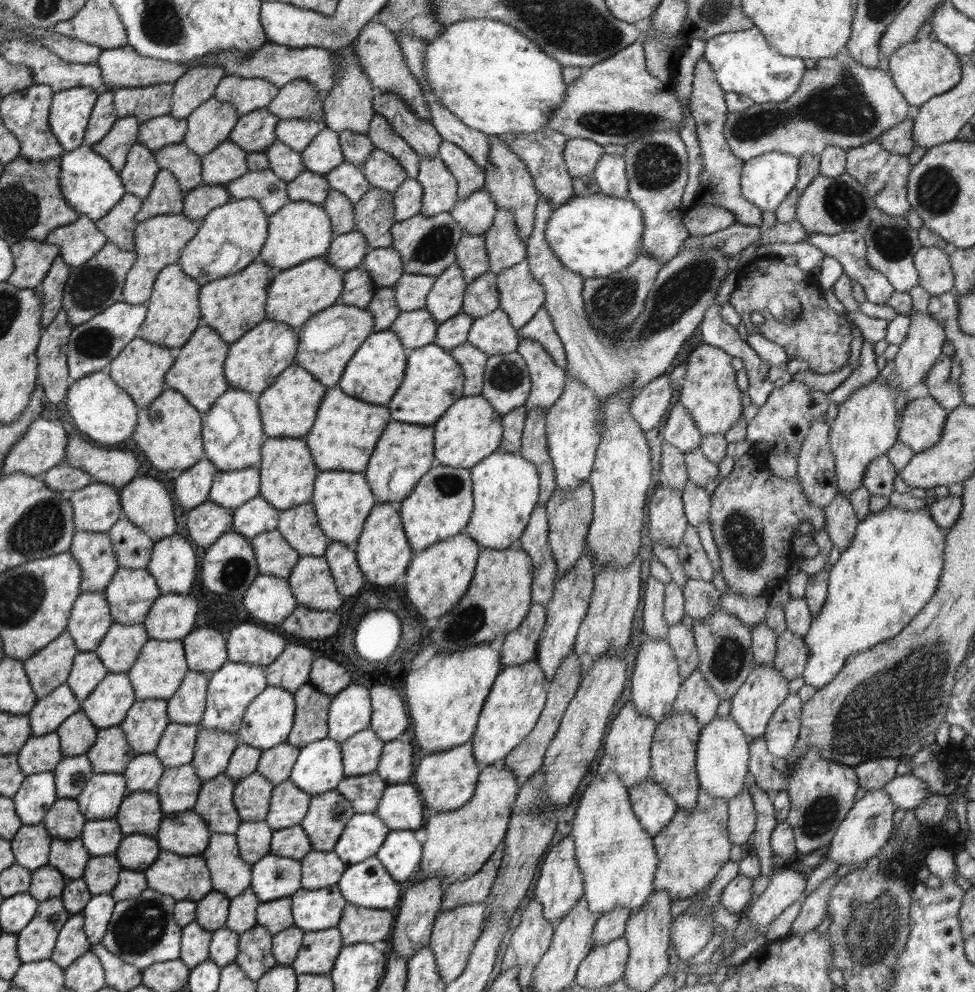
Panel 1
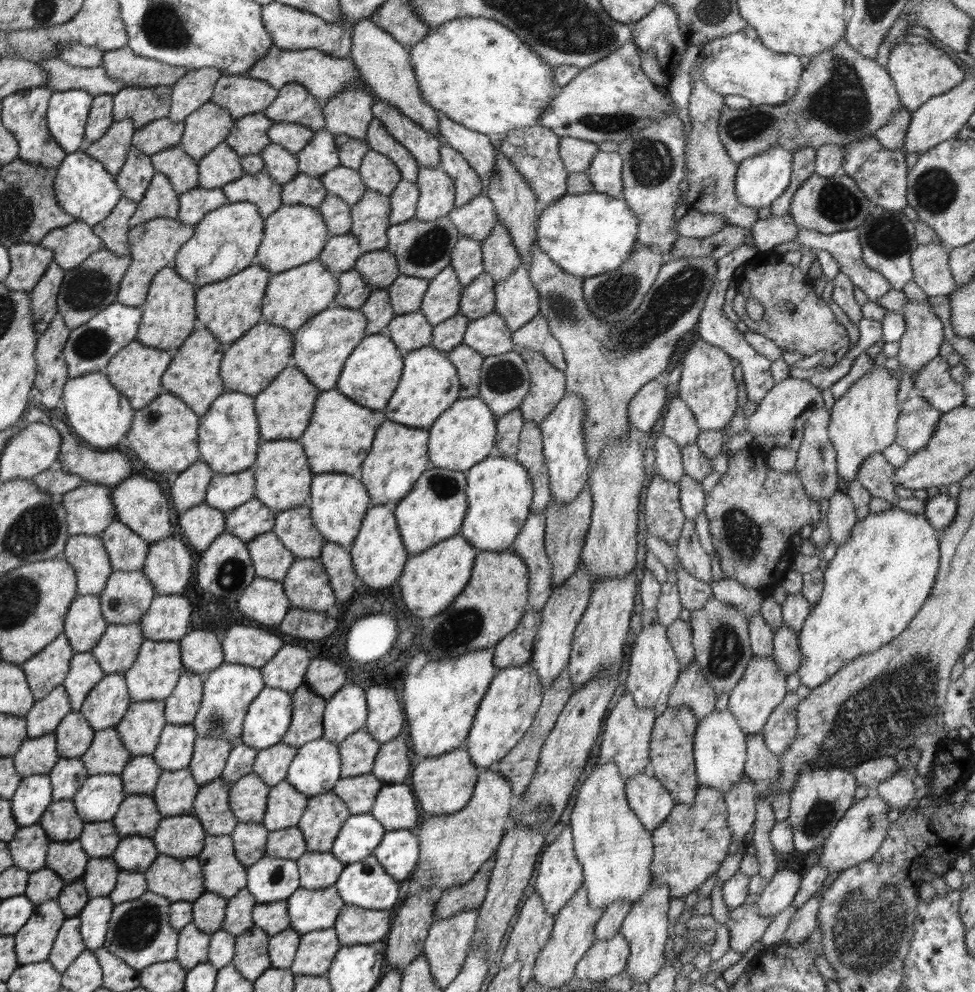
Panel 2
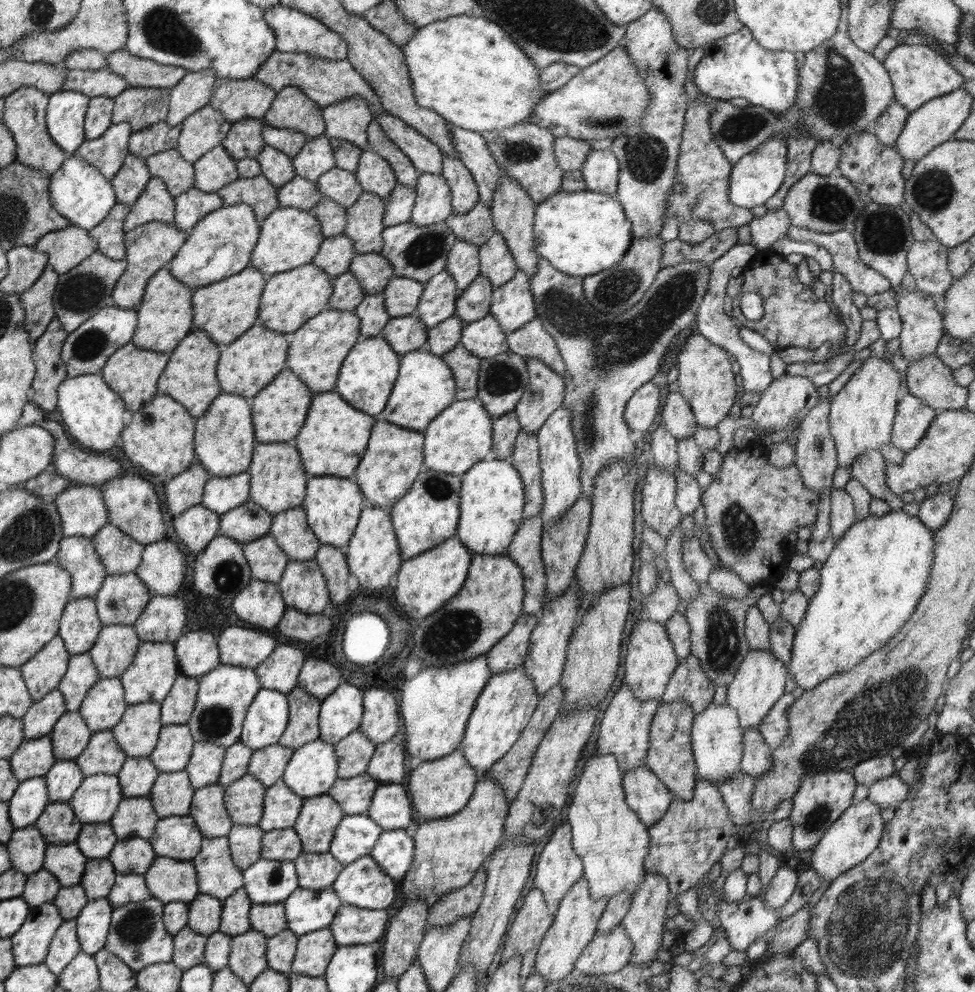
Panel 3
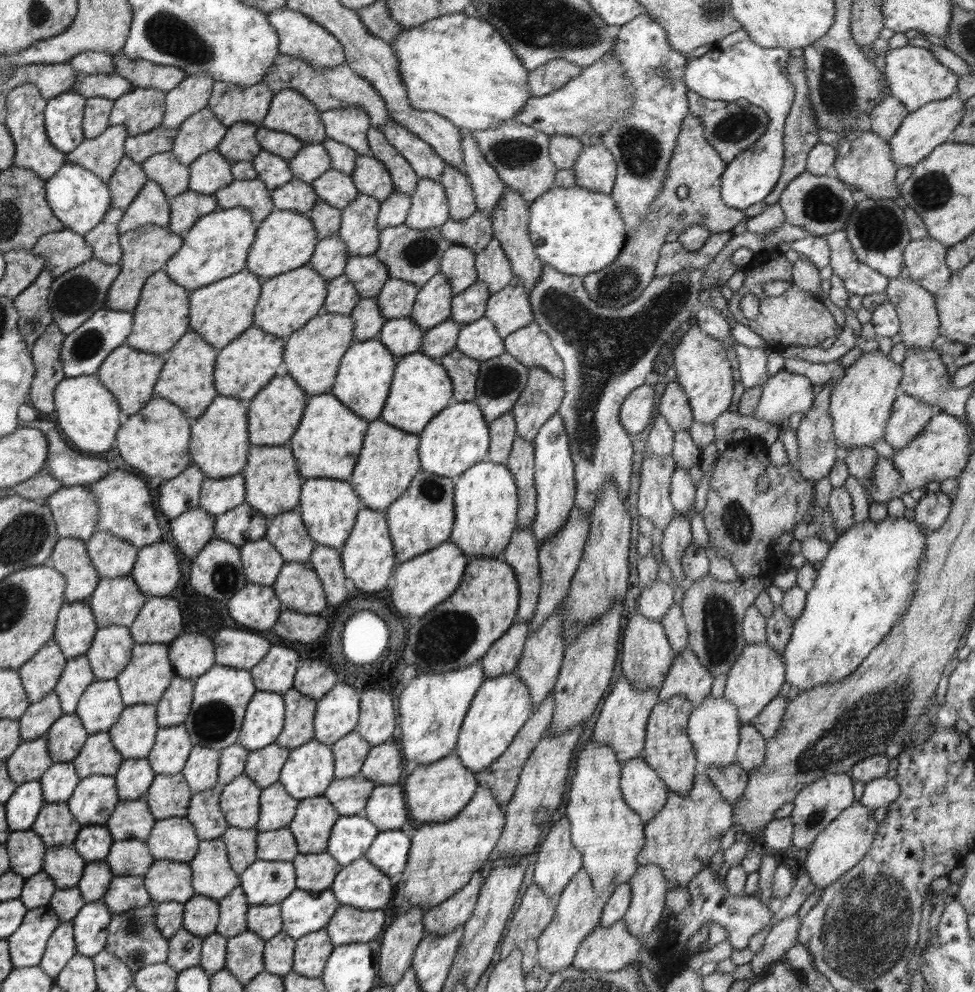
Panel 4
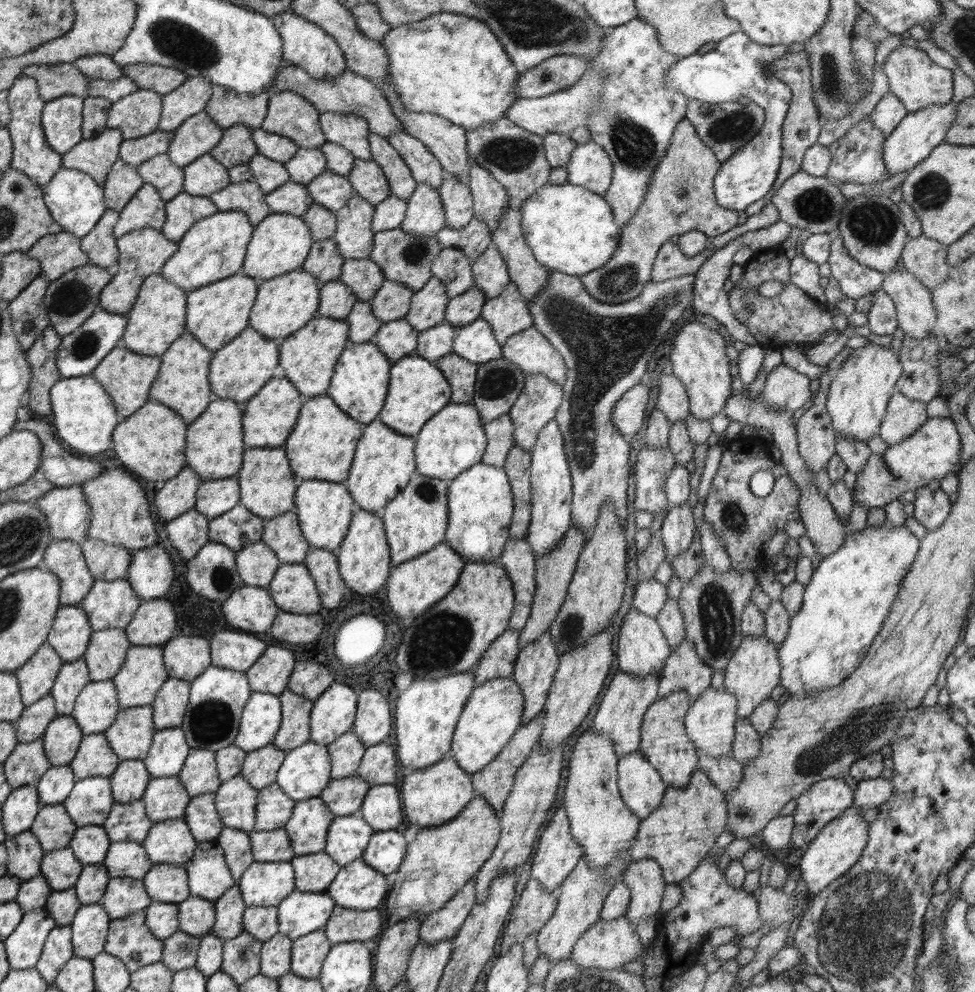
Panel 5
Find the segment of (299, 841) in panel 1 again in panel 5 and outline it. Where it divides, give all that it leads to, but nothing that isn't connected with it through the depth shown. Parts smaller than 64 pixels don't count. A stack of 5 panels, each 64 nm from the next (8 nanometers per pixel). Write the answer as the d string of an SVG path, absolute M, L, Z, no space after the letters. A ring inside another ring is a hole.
M280 828L272 831L251 831L249 834L255 861L288 862L294 858L295 854L286 830Z

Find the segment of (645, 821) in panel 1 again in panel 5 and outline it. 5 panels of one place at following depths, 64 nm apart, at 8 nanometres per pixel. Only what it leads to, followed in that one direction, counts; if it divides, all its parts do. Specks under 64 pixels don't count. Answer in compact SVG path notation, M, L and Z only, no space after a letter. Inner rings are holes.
M639 751L617 759L619 793L624 804L641 819L660 806L666 784Z

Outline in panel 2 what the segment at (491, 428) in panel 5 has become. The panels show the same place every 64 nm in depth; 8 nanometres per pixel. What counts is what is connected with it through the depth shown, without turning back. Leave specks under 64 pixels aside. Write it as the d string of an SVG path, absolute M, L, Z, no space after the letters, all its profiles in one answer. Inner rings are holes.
M514 409L497 417L497 435L495 438L495 451L492 456L501 456L502 458L514 458L518 450L519 434L524 426L521 409Z

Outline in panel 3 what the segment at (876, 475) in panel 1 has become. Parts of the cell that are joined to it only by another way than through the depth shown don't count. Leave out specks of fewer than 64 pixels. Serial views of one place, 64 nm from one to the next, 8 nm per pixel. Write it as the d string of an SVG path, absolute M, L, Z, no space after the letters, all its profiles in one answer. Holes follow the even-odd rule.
M878 449L859 454L851 466L852 478L858 480L876 498L884 499L892 511L902 510L901 495L894 494L886 484L886 462Z

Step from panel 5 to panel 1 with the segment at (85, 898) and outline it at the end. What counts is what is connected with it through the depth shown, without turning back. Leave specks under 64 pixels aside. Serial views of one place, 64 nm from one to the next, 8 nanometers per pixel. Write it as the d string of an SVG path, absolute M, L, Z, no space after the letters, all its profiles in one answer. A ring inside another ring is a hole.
M115 855L90 857L81 879L87 884L90 894L109 894L118 884L119 872L123 868Z

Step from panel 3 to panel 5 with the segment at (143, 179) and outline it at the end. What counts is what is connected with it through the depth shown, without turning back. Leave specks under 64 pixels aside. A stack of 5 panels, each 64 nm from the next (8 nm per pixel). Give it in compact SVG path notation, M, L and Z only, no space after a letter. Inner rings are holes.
M118 159L108 171L102 185L106 195L106 209L120 213L144 183L136 167Z

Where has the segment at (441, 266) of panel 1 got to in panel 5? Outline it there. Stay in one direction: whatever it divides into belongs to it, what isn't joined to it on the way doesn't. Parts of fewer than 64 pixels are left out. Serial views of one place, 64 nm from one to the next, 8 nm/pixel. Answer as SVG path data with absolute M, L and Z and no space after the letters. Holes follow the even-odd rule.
M400 227L374 233L374 240L369 258L381 267L385 280L400 282L414 291L420 290L432 277L431 264L444 249L435 236L414 236Z

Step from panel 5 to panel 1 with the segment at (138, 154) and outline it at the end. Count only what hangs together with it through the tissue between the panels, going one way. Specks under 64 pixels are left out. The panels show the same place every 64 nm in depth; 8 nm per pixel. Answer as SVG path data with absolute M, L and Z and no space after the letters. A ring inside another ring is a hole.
M171 114L151 118L140 123L138 142L152 152L166 145L182 143L188 130L188 121L185 118L174 118Z

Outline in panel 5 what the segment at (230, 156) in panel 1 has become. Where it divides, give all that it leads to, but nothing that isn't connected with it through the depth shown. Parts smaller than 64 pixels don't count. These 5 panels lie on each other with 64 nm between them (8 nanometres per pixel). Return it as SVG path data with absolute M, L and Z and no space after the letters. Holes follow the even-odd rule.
M209 152L194 159L183 169L183 191L193 196L209 198L213 192L231 183L228 168L212 158Z

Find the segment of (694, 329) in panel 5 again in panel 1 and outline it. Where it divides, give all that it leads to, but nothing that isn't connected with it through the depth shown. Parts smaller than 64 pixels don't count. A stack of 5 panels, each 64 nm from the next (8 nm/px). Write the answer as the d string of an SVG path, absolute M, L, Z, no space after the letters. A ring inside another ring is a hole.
M700 344L687 358L686 374L679 401L694 419L702 434L725 434L742 415L741 391L736 385L736 371L731 365L731 356L726 351Z

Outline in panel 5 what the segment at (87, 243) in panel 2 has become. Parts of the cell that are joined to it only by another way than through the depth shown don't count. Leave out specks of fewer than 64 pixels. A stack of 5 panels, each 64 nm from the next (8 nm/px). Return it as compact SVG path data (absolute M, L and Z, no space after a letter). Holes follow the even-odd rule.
M64 230L56 234L43 236L36 244L33 244L26 253L30 258L38 259L41 274L43 274L45 279L49 280L50 283L60 278L65 272L86 265L89 262L88 255L81 249L80 238Z

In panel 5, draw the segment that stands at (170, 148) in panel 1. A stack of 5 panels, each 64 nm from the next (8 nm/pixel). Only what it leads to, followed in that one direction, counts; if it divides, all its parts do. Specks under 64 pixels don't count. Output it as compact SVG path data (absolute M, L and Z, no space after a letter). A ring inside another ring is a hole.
M167 153L157 154L136 169L142 180L158 191L162 203L168 203L183 191L184 169L176 166Z

